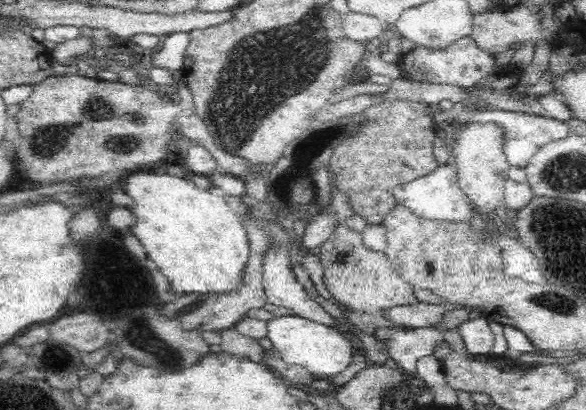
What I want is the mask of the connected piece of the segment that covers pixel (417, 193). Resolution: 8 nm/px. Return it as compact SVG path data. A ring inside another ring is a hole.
M452 161L439 166L429 175L414 179L403 185L394 187L395 205L409 209L416 219L426 221L441 221L442 223L468 223L475 215L473 211L479 208L468 199L466 193L460 189L457 179L457 166Z

